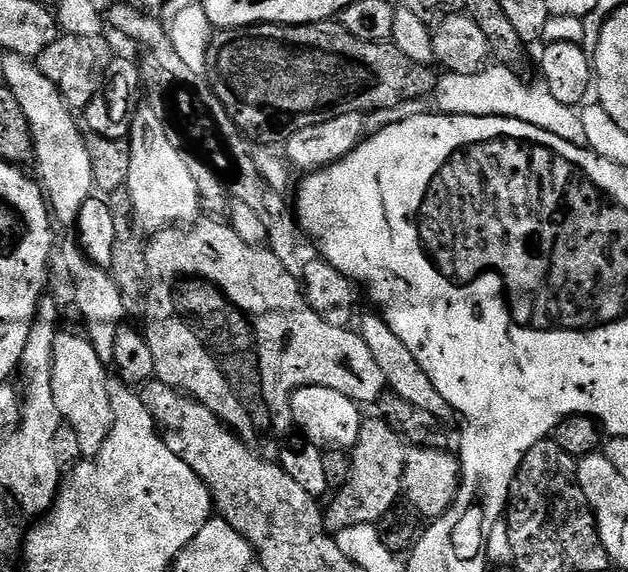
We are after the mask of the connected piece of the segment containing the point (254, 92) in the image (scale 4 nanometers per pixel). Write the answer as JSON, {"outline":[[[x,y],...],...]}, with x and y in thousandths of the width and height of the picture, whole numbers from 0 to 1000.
{"outline":[[[533,33],[500,37],[490,44],[392,44],[389,51],[352,51],[338,65],[330,93],[330,128],[333,136],[336,135],[334,154],[341,156],[387,236],[401,248],[414,247],[409,250],[419,257],[449,255],[467,236],[473,236],[473,229],[486,229],[486,222],[498,222],[498,215],[518,215],[524,208],[537,208],[543,201],[557,198],[589,201],[608,191],[632,187],[646,177],[685,171],[693,161],[696,140],[696,128],[691,128],[689,122],[686,114],[672,114],[651,103],[643,91],[634,87],[627,75],[583,72],[568,68],[568,61],[556,61],[556,54],[549,54],[549,47]]]}

